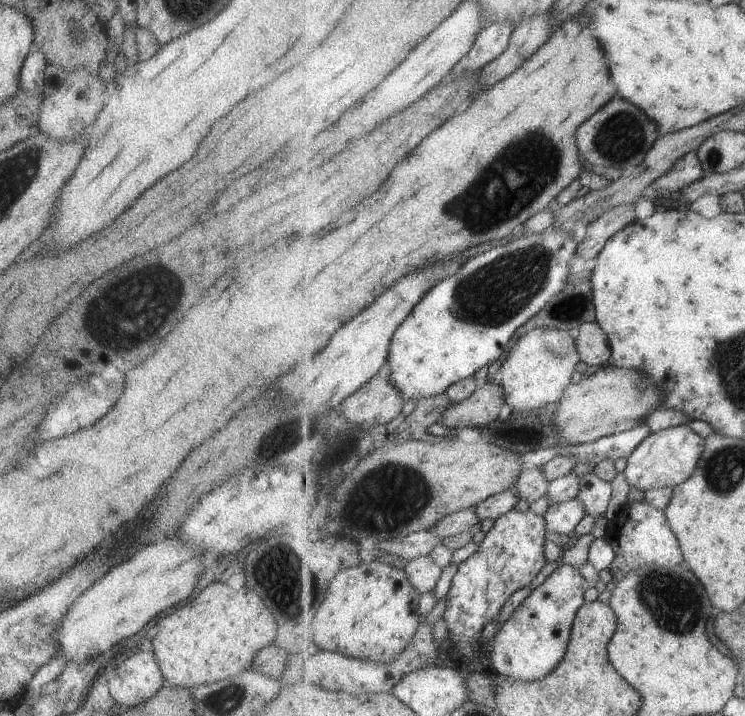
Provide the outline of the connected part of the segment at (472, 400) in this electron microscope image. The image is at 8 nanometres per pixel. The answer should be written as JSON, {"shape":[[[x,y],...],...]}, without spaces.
{"shape":[[[496,379],[478,388],[469,398],[451,405],[443,414],[441,422],[447,430],[478,427],[485,431],[485,424],[499,418],[506,403],[504,386]]]}

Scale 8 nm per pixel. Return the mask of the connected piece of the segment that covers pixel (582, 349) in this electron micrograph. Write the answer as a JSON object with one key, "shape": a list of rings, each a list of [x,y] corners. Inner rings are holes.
{"shape":[[[598,321],[582,324],[576,341],[580,360],[587,365],[603,366],[613,354],[609,337]]]}

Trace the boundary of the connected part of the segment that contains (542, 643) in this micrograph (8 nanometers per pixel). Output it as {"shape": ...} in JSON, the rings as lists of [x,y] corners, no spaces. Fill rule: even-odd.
{"shape":[[[559,564],[559,567],[547,577],[529,596],[514,610],[508,621],[505,621],[491,641],[490,656],[487,668],[503,674],[507,679],[532,683],[547,678],[568,654],[572,640],[572,630],[577,613],[586,603],[586,592],[590,583],[581,576],[579,569],[571,565]]]}

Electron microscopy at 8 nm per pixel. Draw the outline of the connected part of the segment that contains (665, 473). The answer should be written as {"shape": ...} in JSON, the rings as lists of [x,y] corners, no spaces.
{"shape":[[[687,424],[652,432],[627,459],[623,472],[632,488],[645,492],[654,488],[675,488],[693,476],[705,449],[706,439]]]}

